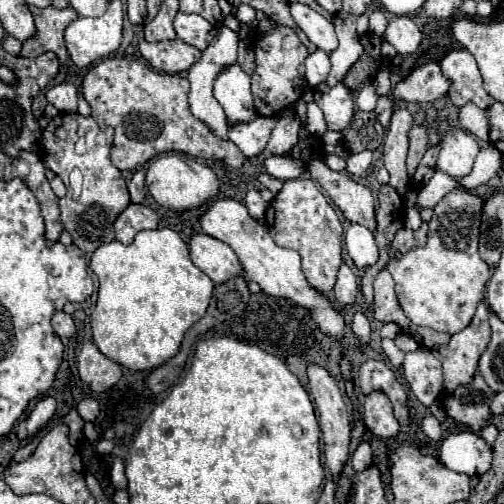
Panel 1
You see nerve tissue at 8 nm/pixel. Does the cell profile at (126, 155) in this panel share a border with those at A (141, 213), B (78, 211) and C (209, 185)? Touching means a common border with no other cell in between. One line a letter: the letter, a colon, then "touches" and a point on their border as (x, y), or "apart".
A: apart
B: touches (112, 141)
C: touches (175, 151)

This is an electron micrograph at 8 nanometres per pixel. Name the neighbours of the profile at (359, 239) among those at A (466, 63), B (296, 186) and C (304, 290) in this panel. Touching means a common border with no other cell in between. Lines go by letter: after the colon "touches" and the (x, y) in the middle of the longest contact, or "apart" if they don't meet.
A: apart
B: touches (342, 244)
C: apart

